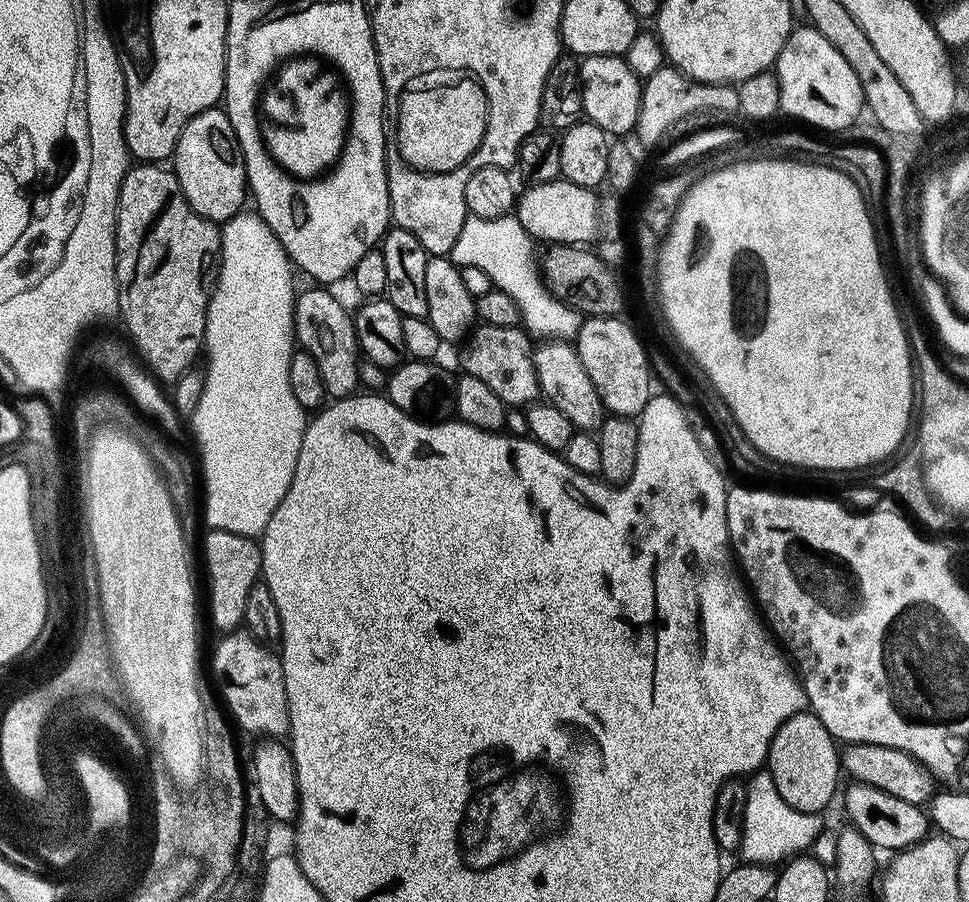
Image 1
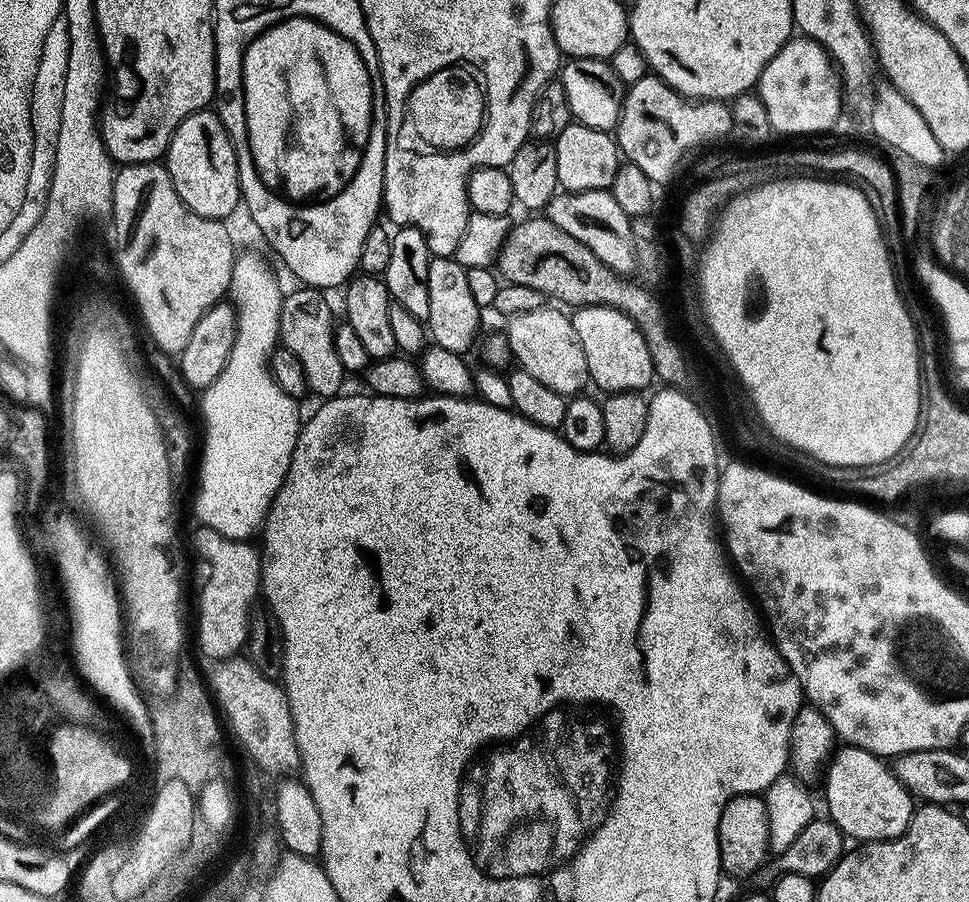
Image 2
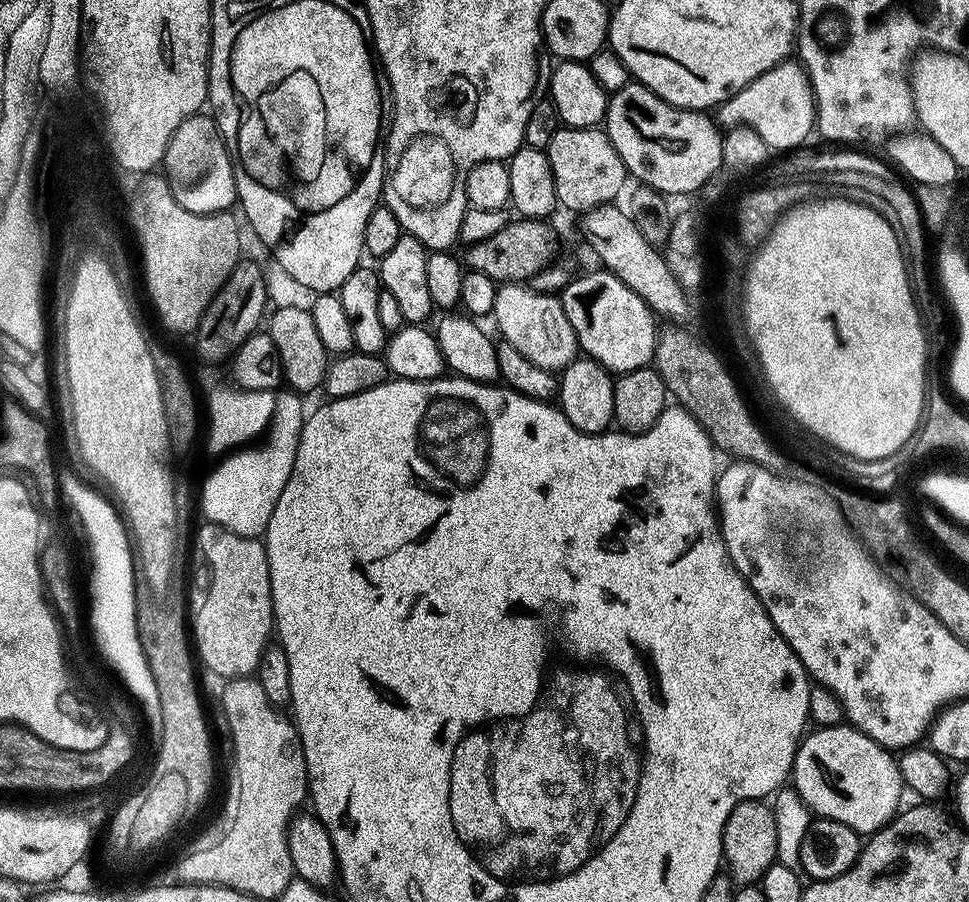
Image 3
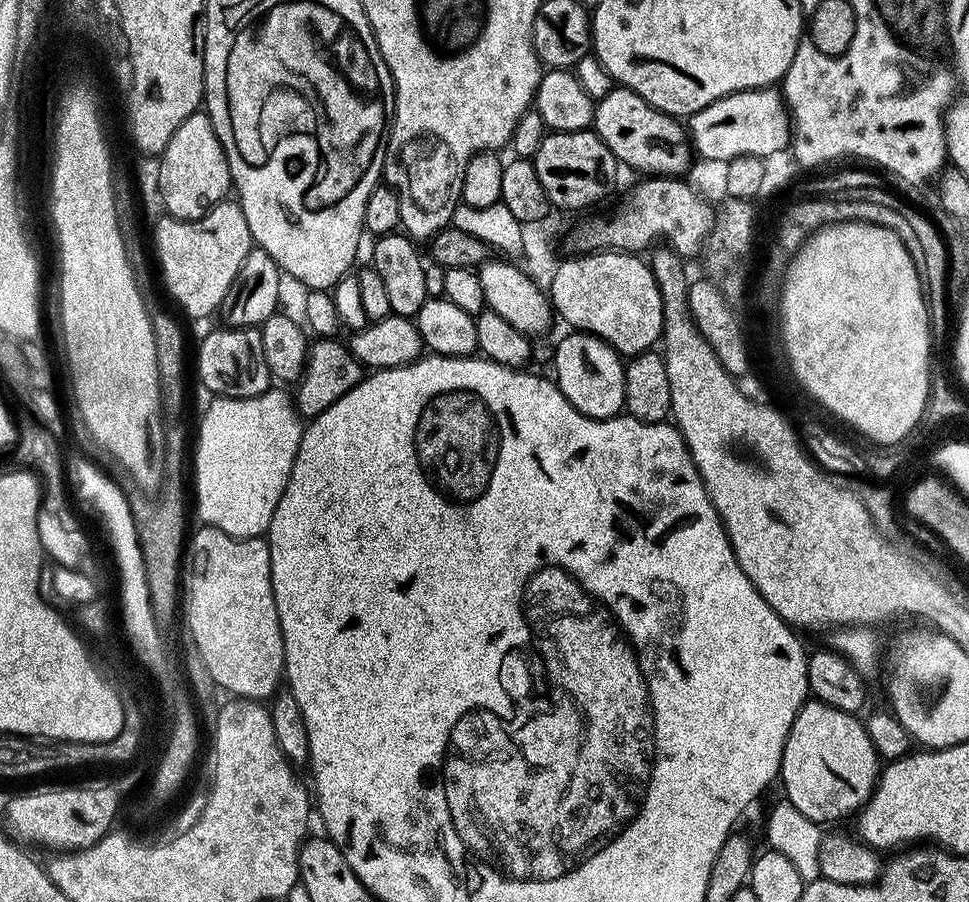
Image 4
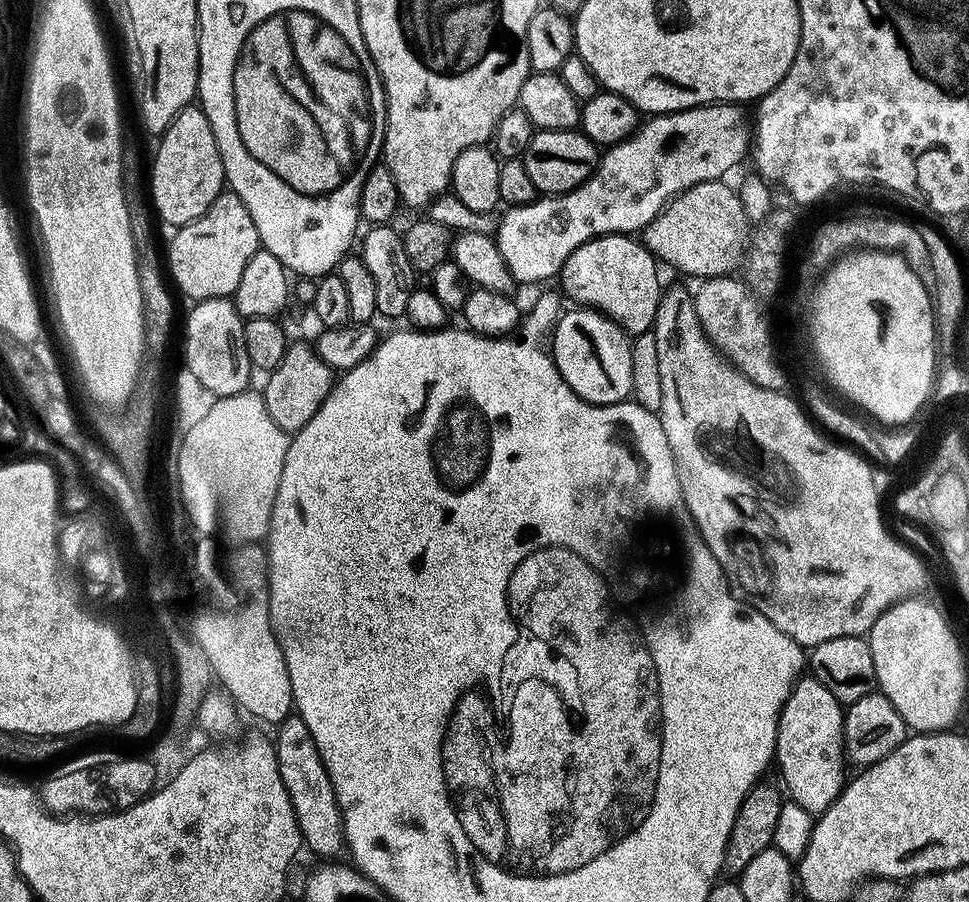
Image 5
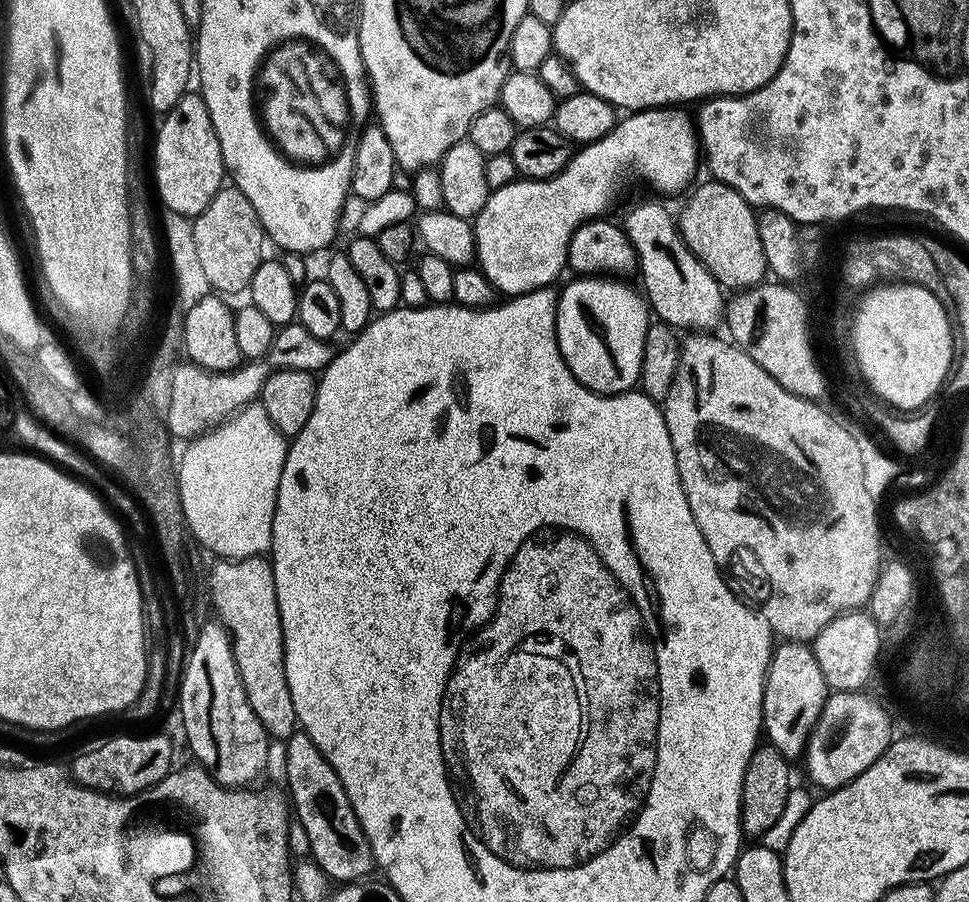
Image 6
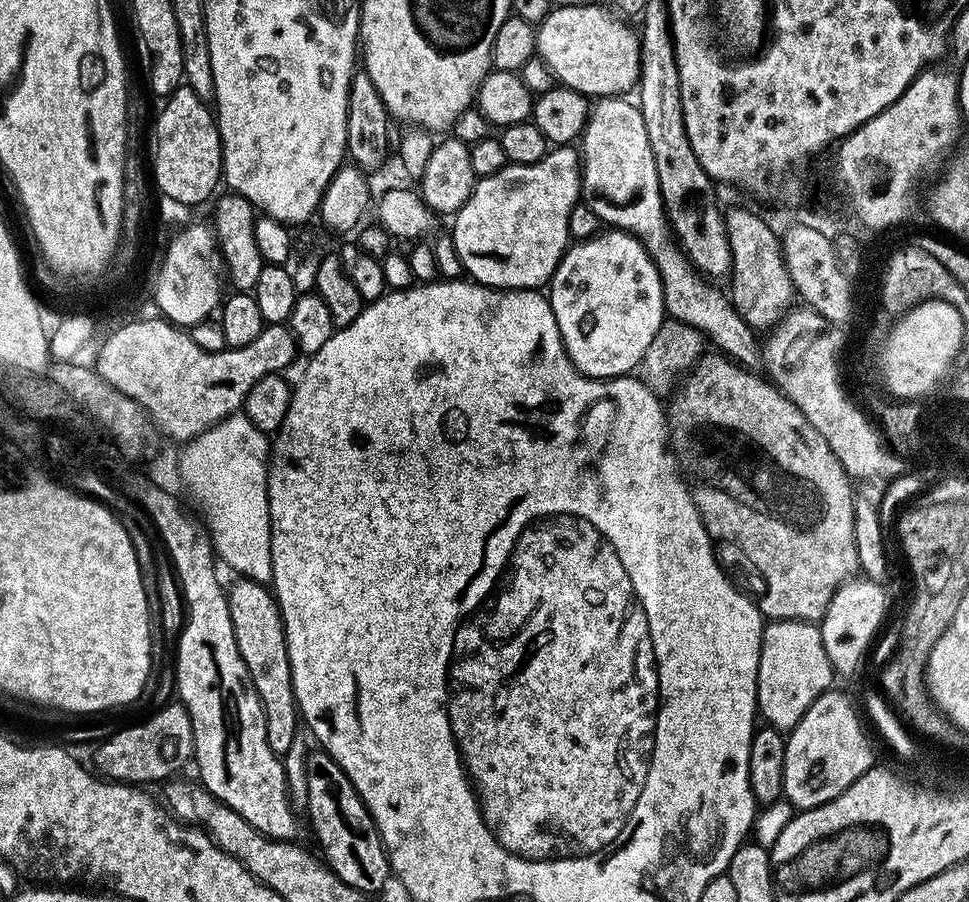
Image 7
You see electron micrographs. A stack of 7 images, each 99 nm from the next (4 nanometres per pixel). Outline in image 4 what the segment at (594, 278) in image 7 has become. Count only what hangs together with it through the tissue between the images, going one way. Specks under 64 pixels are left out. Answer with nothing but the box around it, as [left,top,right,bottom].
[554,330,625,420]

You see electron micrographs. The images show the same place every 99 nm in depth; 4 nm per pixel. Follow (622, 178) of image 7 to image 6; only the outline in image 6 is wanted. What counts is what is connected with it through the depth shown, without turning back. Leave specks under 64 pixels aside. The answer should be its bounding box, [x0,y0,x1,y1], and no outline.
[624,200,726,332]

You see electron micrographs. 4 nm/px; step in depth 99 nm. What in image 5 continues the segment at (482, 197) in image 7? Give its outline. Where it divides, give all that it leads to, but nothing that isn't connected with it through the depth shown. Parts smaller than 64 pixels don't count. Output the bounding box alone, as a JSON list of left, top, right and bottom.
[494,102,750,286]

